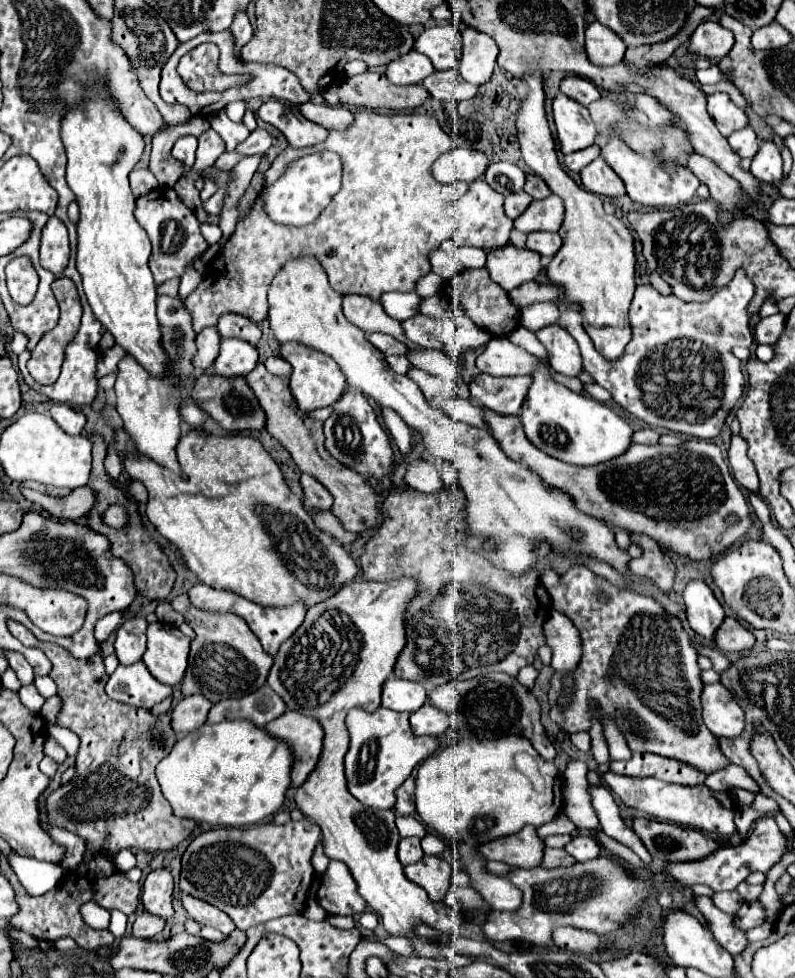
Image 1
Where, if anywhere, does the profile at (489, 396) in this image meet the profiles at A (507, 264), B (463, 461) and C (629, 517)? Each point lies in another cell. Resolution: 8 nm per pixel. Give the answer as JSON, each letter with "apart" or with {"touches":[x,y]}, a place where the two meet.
{"A":"apart","B":"apart","C":{"touches":[500,412]}}

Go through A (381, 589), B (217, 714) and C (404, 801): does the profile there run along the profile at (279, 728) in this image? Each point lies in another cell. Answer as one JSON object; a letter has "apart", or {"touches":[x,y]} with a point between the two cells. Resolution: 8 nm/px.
{"A":{"touches":[321,742]},"B":{"touches":[273,718]},"C":"apart"}

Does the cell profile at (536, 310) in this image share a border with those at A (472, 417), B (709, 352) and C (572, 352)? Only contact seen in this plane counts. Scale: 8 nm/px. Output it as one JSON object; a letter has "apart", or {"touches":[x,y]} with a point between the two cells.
{"A":"apart","B":{"touches":[558,310]},"C":{"touches":[546,325]}}

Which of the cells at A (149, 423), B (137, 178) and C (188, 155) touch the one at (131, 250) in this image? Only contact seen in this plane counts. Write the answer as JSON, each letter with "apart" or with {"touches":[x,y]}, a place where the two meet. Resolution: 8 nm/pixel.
{"A":{"touches":[144,368]},"B":{"touches":[129,185]},"C":"apart"}

